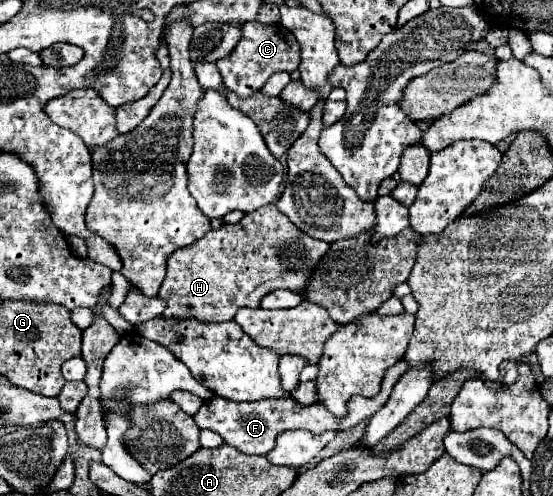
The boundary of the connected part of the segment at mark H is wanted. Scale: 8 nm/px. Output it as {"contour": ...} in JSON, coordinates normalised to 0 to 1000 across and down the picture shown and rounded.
{"contour":[[[495,411],[474,415],[463,427],[441,431],[441,440],[427,452],[401,452],[394,464],[376,464],[376,472],[369,472],[344,496],[322,500],[304,520],[304,548],[286,589],[286,597],[304,609],[297,637],[300,641],[351,637],[365,649],[409,649],[409,645],[420,645],[427,625],[438,617],[467,621],[474,601],[495,585],[521,581],[535,593],[550,593],[568,540],[579,532],[593,500],[597,500],[593,488],[571,484],[550,472],[542,460],[535,460],[521,444],[521,435],[503,427]]]}

